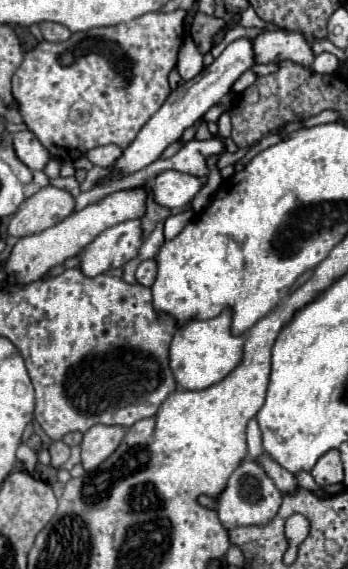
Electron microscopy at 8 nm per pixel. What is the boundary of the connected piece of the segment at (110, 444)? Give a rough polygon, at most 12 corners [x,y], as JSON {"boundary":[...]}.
{"boundary":[[92,426],[82,440],[84,470],[98,468],[122,442],[124,428]]}

